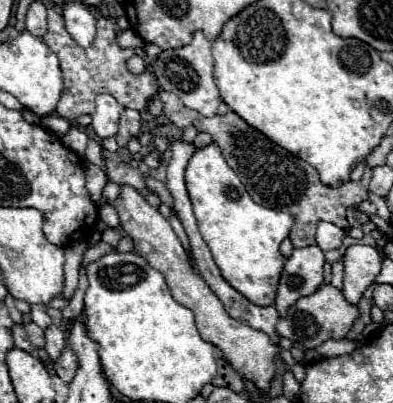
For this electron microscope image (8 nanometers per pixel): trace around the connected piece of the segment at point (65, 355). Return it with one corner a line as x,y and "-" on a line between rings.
65,346
65,350
61,350
61,356
57,358
57,362
55,362
55,372
57,372
57,376
63,380
63,382
71,382
73,380
73,376
75,376
75,372
77,372
77,356
73,354
73,350
69,348
69,346

